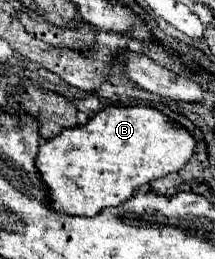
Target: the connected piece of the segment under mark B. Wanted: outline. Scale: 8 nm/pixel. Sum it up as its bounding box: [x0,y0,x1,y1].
[36,106,196,216]

